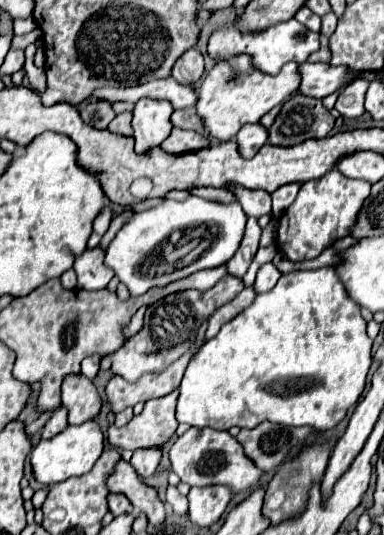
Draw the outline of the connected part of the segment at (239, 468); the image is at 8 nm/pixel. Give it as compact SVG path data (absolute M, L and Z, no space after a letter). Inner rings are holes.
M191 427L171 447L169 461L171 461L171 471L175 471L179 479L191 487L193 485L207 487L219 483L219 485L229 485L233 493L241 493L255 487L263 475L263 471L255 469L251 459L243 455L243 447L227 431L201 431L199 435L199 431Z

